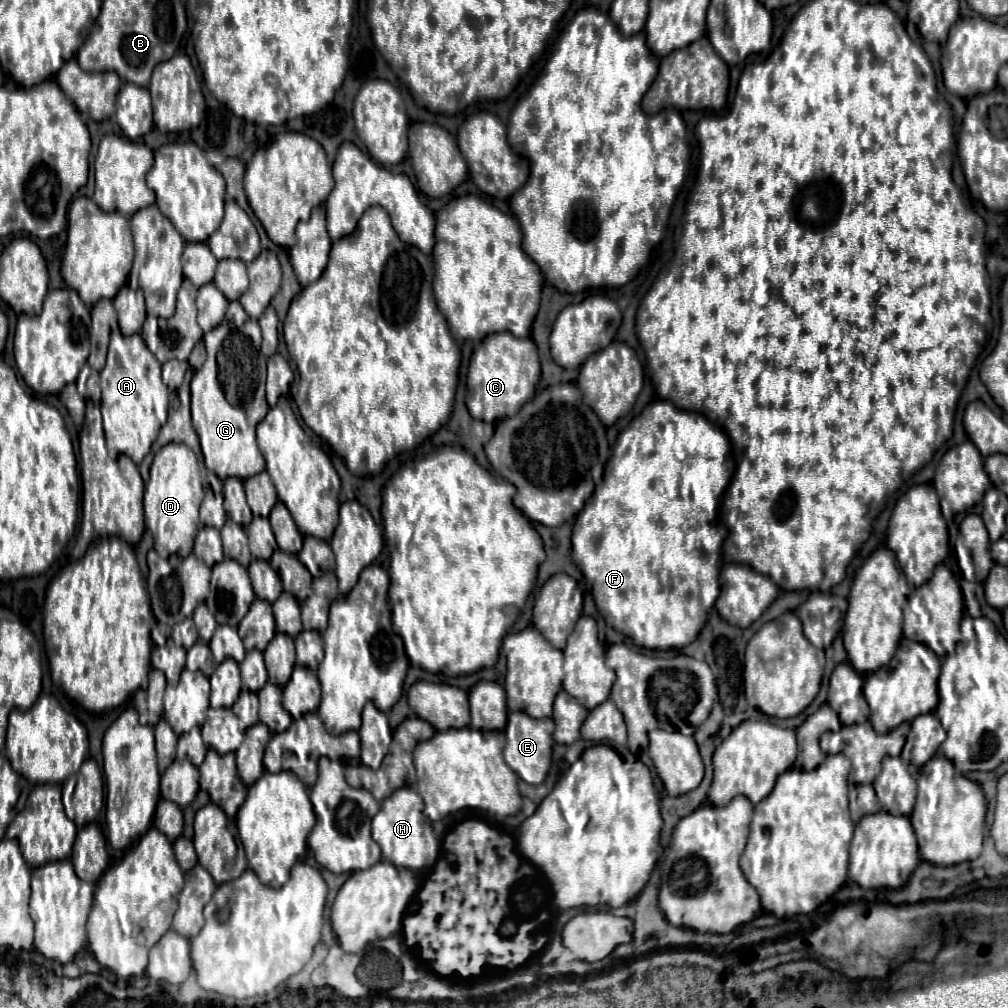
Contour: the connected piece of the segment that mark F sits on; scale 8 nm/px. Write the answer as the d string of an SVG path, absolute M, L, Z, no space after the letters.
M666 400L652 402L624 432L620 432L600 486L596 486L592 498L588 498L586 506L576 516L572 534L574 564L590 582L594 602L606 618L606 624L632 638L636 646L670 650L692 644L708 618L708 610L713 608L720 594L719 546L722 546L728 530L718 520L718 508L720 498L730 484L728 454L728 436L706 416L692 410L680 410Z

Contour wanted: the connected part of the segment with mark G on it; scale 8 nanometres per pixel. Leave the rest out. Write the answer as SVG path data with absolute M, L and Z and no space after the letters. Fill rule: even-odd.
M224 320L220 326L204 334L208 356L204 366L196 370L190 382L191 418L194 430L198 434L206 468L214 472L220 480L226 480L230 476L246 480L254 474L260 474L266 466L256 444L257 426L270 408L264 396L266 358L260 352L262 336L256 320L248 320L240 330L232 330L230 334L228 332L230 326ZM218 378L222 378L222 386L226 386L226 394L238 394L239 405L228 404L222 386L218 384Z

